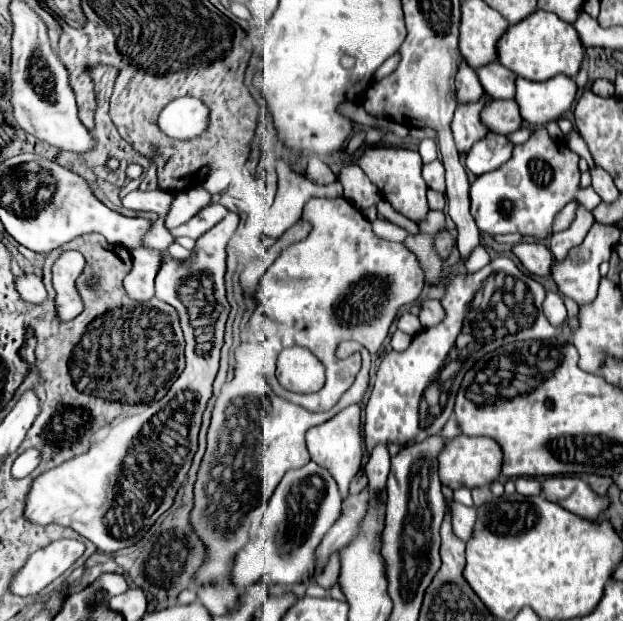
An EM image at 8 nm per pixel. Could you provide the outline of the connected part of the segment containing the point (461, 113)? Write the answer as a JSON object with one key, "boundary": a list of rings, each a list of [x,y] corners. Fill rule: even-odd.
{"boundary":[[[484,95],[476,103],[456,107],[456,113],[452,119],[452,133],[454,133],[458,153],[468,153],[468,149],[472,149],[472,145],[476,141],[480,141],[482,137],[488,135],[490,129],[486,129],[486,125],[482,123],[482,117],[480,117],[480,113],[488,101],[490,101],[490,97]]]}

